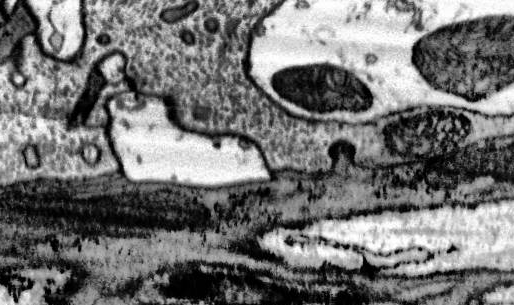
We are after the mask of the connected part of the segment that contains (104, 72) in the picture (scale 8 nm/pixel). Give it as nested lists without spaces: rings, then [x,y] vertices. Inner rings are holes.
[[[111,54],[111,56],[107,56],[105,60],[101,60],[99,72],[101,72],[101,76],[105,78],[105,82],[117,84],[117,82],[125,80],[123,66],[125,66],[125,58],[123,58],[123,54]]]

